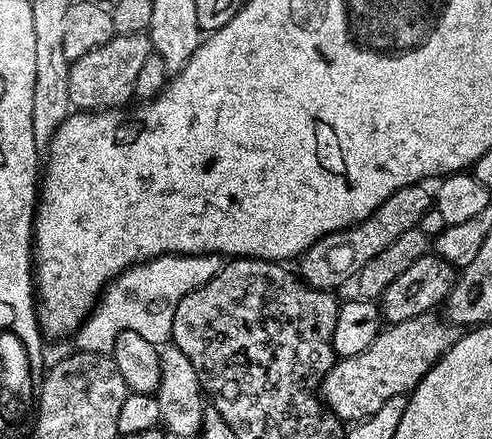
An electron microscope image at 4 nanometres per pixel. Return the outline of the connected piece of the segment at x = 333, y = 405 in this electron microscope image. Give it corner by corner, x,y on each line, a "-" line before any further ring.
430,313
411,317
407,321
390,323
355,357
337,359
333,368
325,374
319,394
328,410
342,421
364,421
375,413
375,409
387,405
391,397
408,396
429,368
450,351
459,338
453,323
440,314

